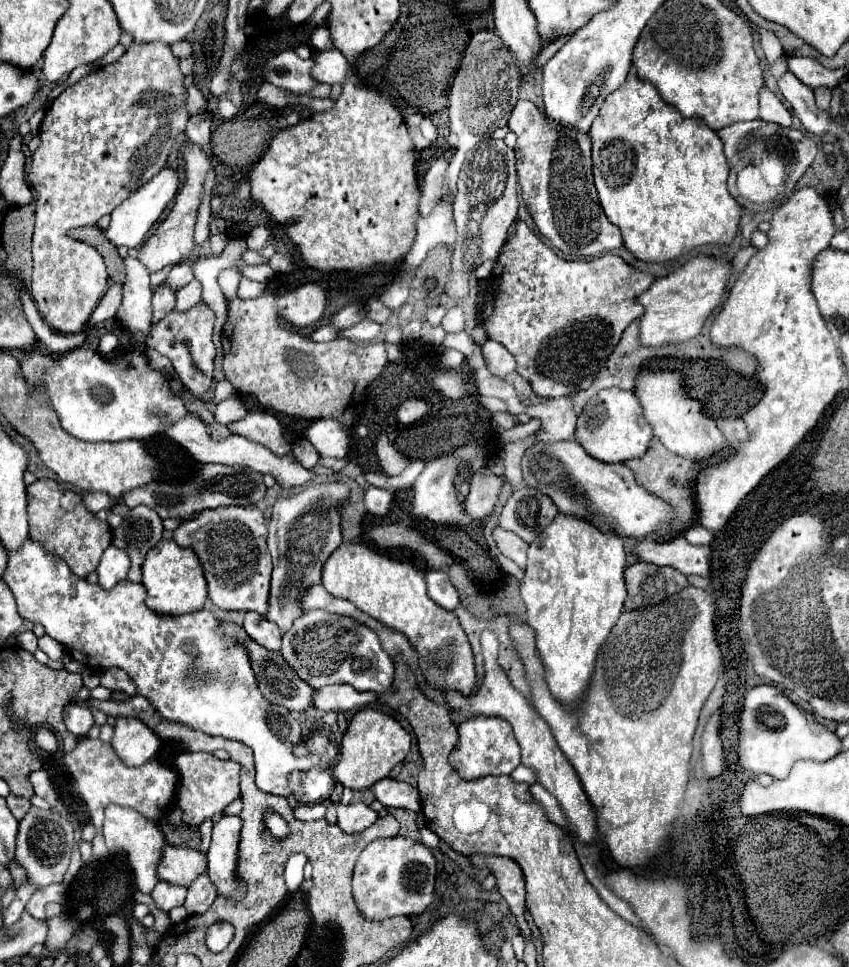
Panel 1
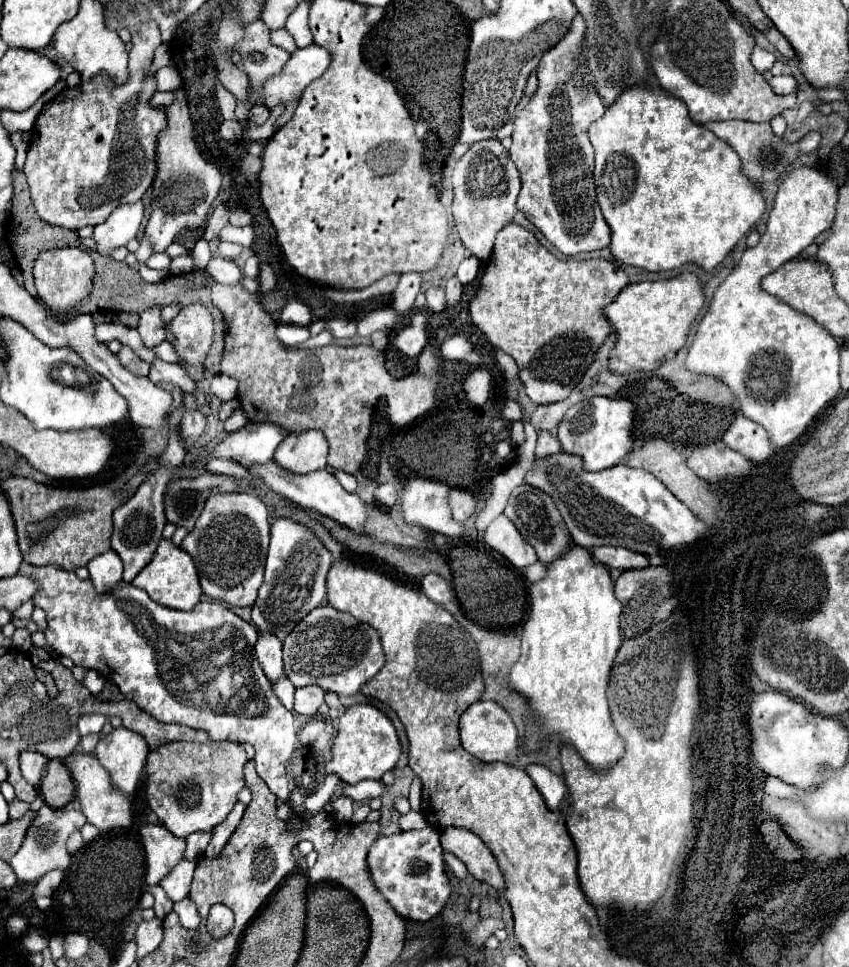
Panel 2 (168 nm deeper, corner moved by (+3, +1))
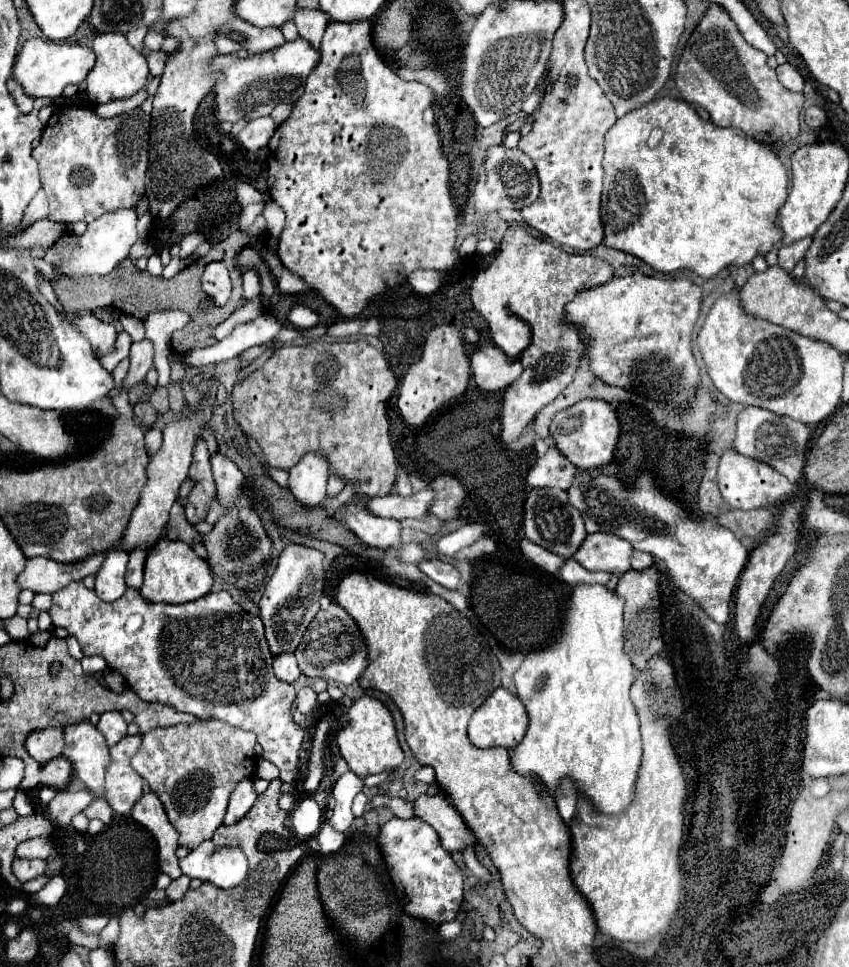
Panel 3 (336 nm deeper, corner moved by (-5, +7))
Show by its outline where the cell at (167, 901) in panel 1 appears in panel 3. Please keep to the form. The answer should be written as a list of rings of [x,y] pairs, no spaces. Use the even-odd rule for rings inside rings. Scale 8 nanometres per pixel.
[[[204,841],[198,849],[180,859],[184,875],[210,881],[216,887],[232,889],[246,877],[248,861],[236,847],[216,847],[214,841]]]

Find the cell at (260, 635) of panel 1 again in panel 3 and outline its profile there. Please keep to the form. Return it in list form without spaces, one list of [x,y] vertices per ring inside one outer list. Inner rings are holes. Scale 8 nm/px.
[[[282,655],[282,657],[274,657],[274,675],[278,681],[284,683],[294,683],[300,677],[300,669],[296,663],[294,655]]]

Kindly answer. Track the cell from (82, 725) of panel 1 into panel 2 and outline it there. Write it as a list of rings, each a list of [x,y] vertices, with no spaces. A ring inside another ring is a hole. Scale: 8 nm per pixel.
[[[82,715],[78,719],[78,733],[84,737],[84,735],[90,735],[90,733],[100,733],[102,731],[102,725],[104,725],[106,717],[104,715]]]

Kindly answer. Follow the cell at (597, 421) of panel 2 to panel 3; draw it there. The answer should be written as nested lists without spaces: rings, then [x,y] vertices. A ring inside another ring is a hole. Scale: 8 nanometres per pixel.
[[[584,399],[576,405],[560,411],[554,415],[550,423],[550,437],[556,445],[556,449],[578,469],[598,469],[602,465],[608,465],[614,455],[614,447],[618,441],[618,417],[612,411],[612,407],[606,401],[600,399]]]

